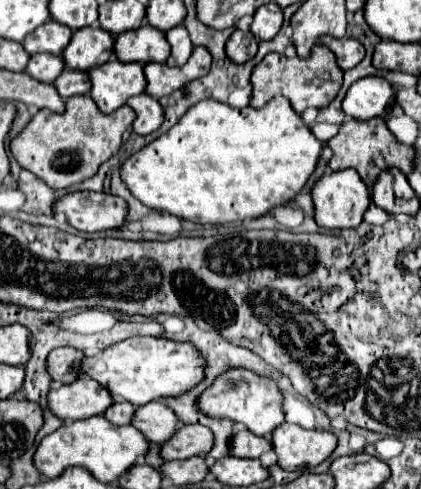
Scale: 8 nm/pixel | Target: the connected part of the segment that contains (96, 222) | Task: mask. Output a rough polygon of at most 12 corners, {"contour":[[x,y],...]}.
{"contour":[[71,192],[55,204],[81,232],[123,226],[127,202]]}

